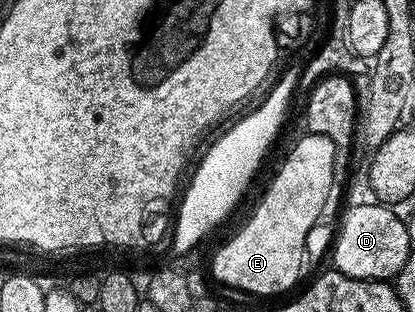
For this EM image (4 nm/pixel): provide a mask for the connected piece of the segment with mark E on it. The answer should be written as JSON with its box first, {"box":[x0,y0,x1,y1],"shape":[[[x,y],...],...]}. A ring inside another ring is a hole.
{"box":[211,134,334,296],"shape":[[[303,134],[292,146],[247,225],[216,254],[211,272],[221,283],[255,296],[275,296],[289,291],[298,282],[307,239],[327,200],[332,199],[334,153],[329,138],[314,134]]]}

